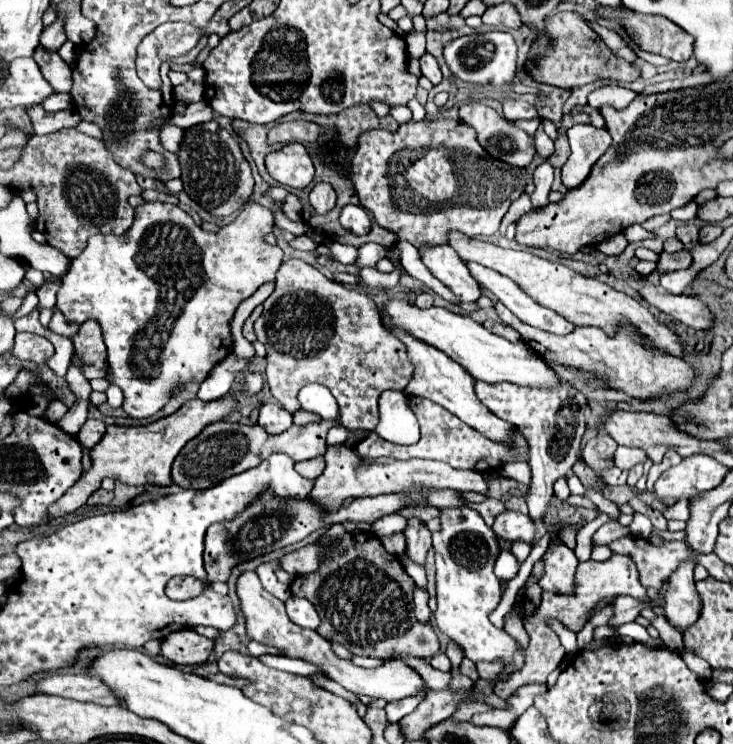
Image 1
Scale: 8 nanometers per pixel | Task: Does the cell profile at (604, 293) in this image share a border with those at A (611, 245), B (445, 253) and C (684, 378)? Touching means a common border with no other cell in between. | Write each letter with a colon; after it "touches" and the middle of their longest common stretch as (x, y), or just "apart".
A: apart
B: touches (456, 252)
C: touches (599, 327)

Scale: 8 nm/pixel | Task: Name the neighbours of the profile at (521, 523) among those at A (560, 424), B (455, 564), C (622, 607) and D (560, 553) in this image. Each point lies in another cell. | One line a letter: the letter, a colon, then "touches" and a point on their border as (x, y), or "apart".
A: touches (529, 517)
B: touches (494, 533)
C: apart
D: apart

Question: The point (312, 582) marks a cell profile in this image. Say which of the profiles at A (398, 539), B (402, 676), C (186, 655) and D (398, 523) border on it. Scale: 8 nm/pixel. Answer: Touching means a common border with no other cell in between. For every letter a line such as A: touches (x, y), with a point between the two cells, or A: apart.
A: touches (386, 549)
B: touches (322, 635)
C: apart
D: touches (373, 534)

